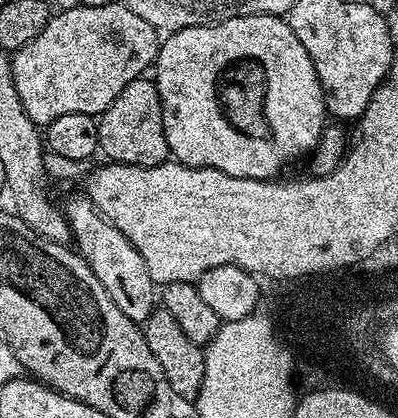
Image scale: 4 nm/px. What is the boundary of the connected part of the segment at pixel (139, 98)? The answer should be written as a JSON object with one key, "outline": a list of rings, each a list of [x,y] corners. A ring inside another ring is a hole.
{"outline":[[[138,77],[98,118],[99,148],[108,162],[153,167],[168,160],[169,150],[163,126],[163,104],[154,80]]]}

